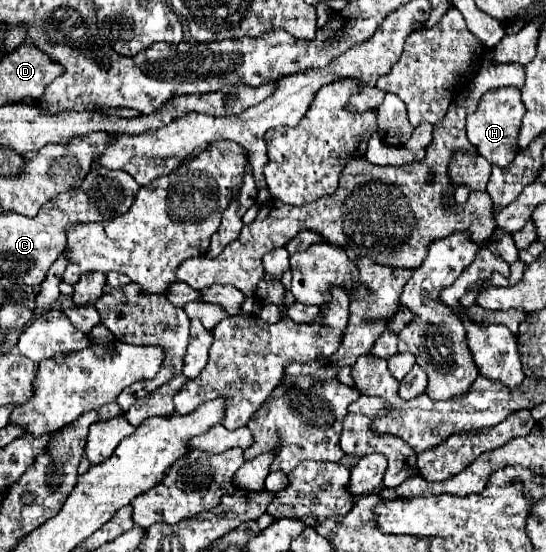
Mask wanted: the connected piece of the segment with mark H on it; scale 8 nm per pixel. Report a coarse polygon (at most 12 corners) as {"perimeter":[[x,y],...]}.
{"perimeter":[[521,91],[485,93],[467,117],[467,139],[491,165],[515,159]]}

